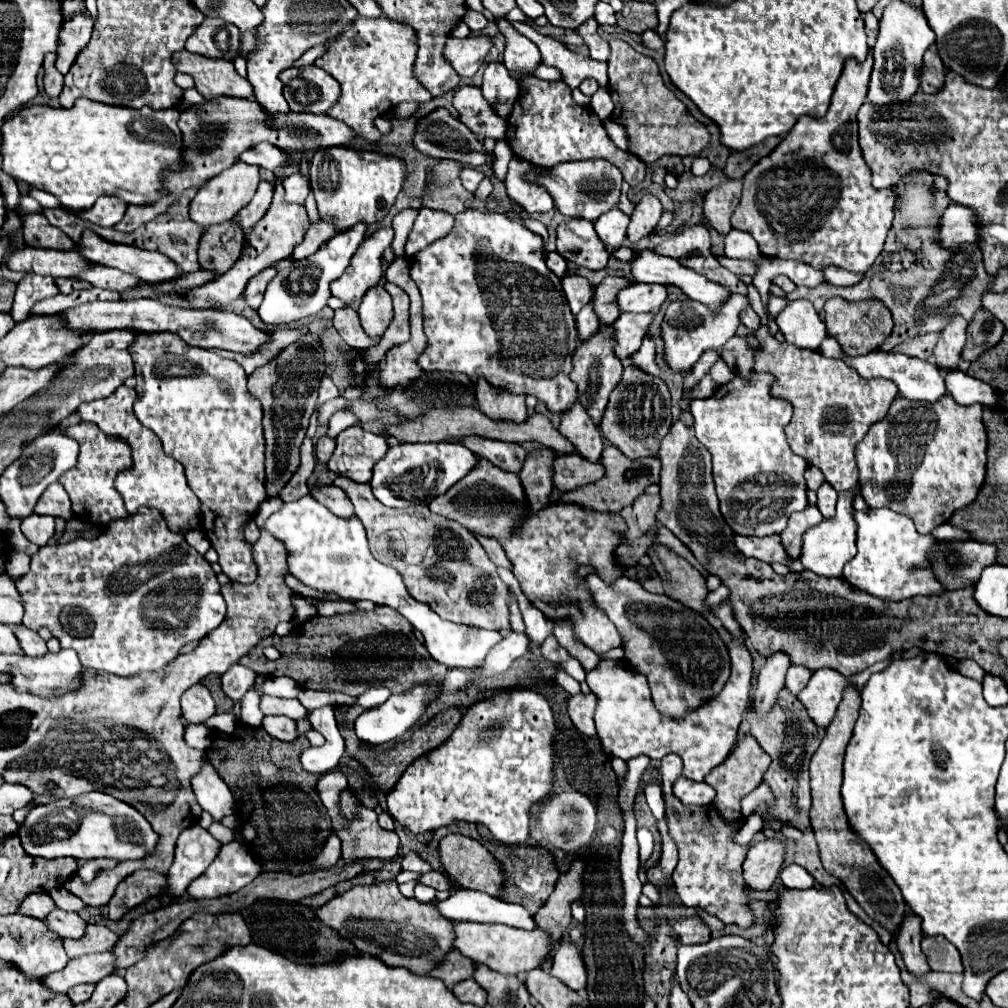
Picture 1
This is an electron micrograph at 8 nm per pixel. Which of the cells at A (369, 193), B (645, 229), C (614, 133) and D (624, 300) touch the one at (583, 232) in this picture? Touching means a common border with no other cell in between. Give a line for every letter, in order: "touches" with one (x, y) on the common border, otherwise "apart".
A: apart
B: apart
C: apart
D: apart

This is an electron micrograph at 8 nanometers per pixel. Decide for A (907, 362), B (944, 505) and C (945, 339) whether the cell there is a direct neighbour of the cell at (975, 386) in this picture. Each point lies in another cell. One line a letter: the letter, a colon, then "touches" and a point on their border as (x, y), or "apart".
A: touches (946, 381)
B: touches (963, 405)
C: touches (953, 370)

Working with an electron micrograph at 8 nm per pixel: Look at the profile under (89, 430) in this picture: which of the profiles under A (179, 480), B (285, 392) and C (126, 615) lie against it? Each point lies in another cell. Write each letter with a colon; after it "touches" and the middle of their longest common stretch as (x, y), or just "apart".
A: touches (122, 470)
B: apart
C: touches (117, 519)

